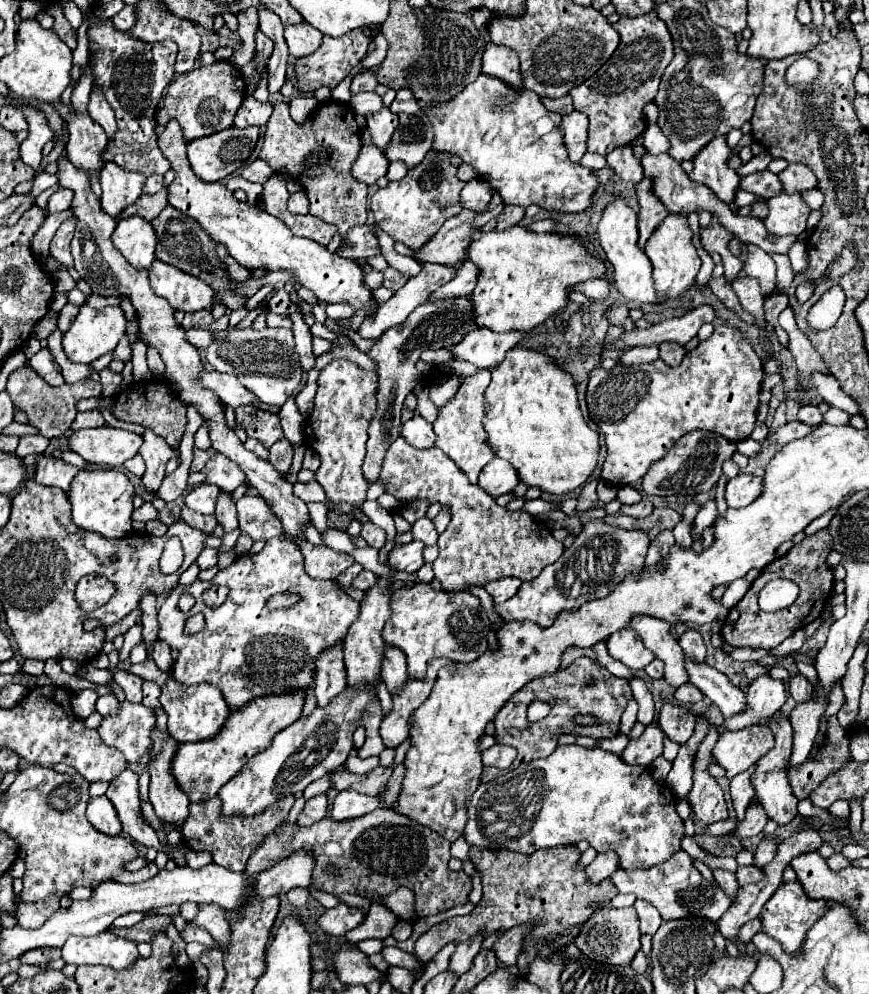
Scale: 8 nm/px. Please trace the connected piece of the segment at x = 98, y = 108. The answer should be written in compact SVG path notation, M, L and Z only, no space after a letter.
M91 92L91 100L89 100L89 116L107 132L109 138L115 136L117 132L117 122L115 122L115 112L111 110L111 106L107 104L105 96L101 92Z

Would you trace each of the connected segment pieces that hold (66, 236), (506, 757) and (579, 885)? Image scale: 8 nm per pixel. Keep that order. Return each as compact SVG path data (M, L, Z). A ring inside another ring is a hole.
M75 216L65 220L55 232L51 240L51 256L57 258L65 266L73 266L73 256L71 256L71 241L74 237L77 219Z
M497 743L481 753L484 766L497 767L501 770L508 769L516 755L517 751L514 748Z
M574 845L556 846L549 850L537 850L529 856L515 854L509 850L485 850L471 846L469 856L475 868L483 874L483 898L475 906L475 910L467 916L451 918L443 924L433 926L429 932L421 934L415 942L413 956L427 964L433 956L447 944L447 942L463 942L475 934L475 930L485 930L485 934L493 934L497 930L507 930L511 926L525 924L529 920L541 920L523 942L523 952L517 960L521 976L527 970L527 964L541 954L547 958L551 952L563 948L565 944L573 942L579 934L581 924L595 912L589 904L601 902L607 906L611 898L617 894L617 888L603 880L601 884L591 884L583 874L583 868L577 866L581 851ZM545 918L545 920L543 920Z

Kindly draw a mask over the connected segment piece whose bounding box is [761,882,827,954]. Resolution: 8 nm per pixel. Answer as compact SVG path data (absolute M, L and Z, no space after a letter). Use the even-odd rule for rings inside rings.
M785 882L777 888L777 892L771 896L771 900L763 906L763 912L761 912L763 932L769 934L771 938L775 938L777 942L781 942L781 946L787 954L797 954L797 950L801 950L801 946L805 942L805 934L809 932L809 926L813 926L813 922L817 922L817 918L821 918L821 914L825 914L825 910L827 910L825 900L807 898L807 894L803 892L803 886L799 882Z

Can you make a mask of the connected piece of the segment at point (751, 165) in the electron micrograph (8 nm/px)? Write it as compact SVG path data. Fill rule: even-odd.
M761 152L761 154L753 156L747 164L741 164L741 166L737 168L737 174L739 174L739 176L747 176L747 174L753 174L753 172L765 170L769 162L771 162L771 154L769 154L769 152Z

